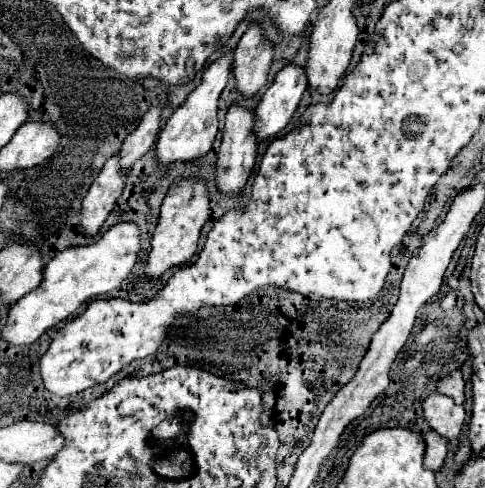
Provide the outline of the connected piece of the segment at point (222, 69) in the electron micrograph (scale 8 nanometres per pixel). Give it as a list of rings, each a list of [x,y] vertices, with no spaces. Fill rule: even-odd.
[[[233,50],[221,54],[209,68],[203,72],[201,84],[185,98],[185,102],[171,114],[165,128],[157,138],[157,158],[161,164],[169,162],[187,162],[199,158],[211,150],[211,144],[217,134],[217,104],[223,88],[227,86],[229,74],[233,68]]]

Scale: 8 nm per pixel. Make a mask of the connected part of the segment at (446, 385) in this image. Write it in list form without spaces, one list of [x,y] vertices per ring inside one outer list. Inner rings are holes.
[[[453,372],[449,378],[443,378],[437,388],[441,394],[451,396],[457,404],[465,404],[465,380],[461,372]]]

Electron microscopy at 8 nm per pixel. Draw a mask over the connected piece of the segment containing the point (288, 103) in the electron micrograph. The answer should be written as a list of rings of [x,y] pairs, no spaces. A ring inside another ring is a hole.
[[[289,64],[281,72],[277,72],[273,84],[263,94],[255,110],[257,112],[255,134],[259,140],[275,136],[287,126],[307,86],[309,86],[307,74],[305,68],[301,66]]]

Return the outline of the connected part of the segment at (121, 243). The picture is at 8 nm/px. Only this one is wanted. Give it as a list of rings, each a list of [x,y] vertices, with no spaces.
[[[119,222],[85,246],[71,246],[51,258],[43,268],[43,280],[39,288],[17,300],[11,310],[7,324],[1,330],[1,338],[13,346],[33,344],[45,330],[57,326],[69,318],[83,302],[103,296],[121,286],[131,274],[141,250],[141,230],[135,222]]]

